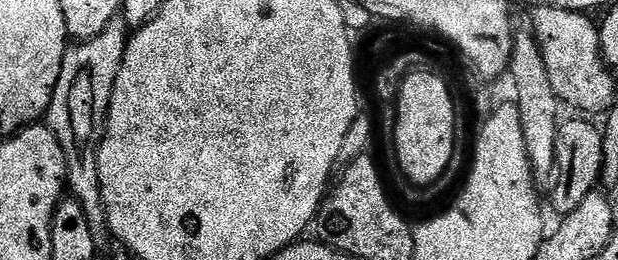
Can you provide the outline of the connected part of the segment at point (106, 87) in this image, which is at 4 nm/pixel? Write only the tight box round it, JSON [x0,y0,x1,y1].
[45,16,129,244]

